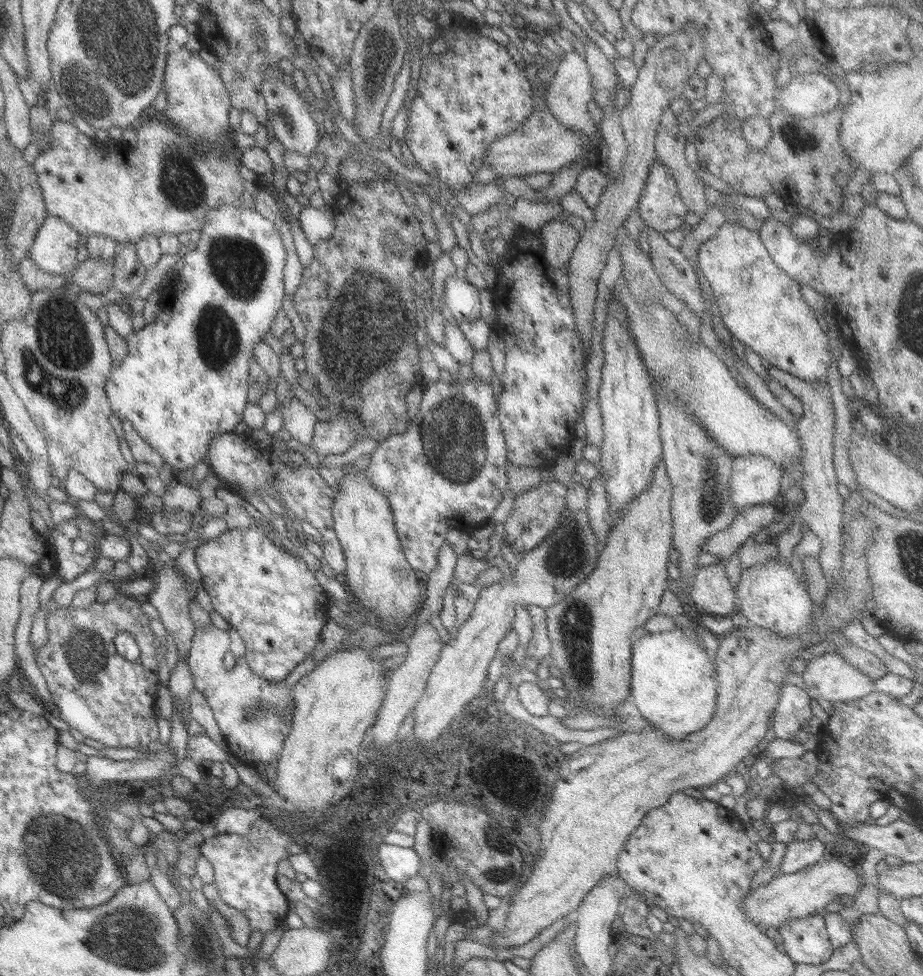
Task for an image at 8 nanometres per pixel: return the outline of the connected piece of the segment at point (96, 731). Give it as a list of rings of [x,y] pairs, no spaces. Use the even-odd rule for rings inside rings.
[[[116,594],[109,602],[93,601],[85,608],[67,606],[50,610],[45,617],[46,639],[35,651],[34,659],[52,698],[55,715],[68,729],[73,728],[84,738],[96,740],[105,747],[133,748],[143,753],[151,750],[158,741],[156,718],[153,716],[158,658],[156,641],[149,629],[149,618],[139,609],[139,605],[136,599]],[[120,632],[129,632],[138,646],[139,656],[134,661],[127,661],[114,649],[112,640]]]

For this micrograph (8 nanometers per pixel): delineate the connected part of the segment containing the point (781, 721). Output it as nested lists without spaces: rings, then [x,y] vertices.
[[[783,682],[778,686],[777,704],[771,713],[773,736],[783,740],[792,740],[802,726],[806,726],[812,717],[810,699],[804,689]]]

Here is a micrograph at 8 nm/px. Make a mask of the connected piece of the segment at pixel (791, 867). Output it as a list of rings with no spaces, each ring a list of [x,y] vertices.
[[[799,835],[785,847],[778,874],[791,874],[822,858],[823,844],[813,836]]]

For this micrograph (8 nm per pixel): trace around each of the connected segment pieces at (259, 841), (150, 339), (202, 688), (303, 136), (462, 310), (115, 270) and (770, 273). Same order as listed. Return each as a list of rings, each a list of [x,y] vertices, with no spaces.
[[[259,816],[251,824],[248,835],[217,833],[203,840],[200,844],[200,855],[206,858],[213,869],[212,888],[216,890],[221,902],[224,902],[225,905],[233,908],[236,912],[243,914],[251,932],[267,934],[279,927],[286,918],[289,902],[277,888],[275,883],[275,874],[277,872],[274,869],[279,860],[286,858],[285,847],[291,842],[295,843],[289,838],[287,833],[284,831],[278,832],[275,825],[272,825],[264,817]]]
[[[222,206],[211,208],[204,217],[199,229],[199,240],[195,243],[195,249],[181,252],[180,263],[174,269],[174,276],[165,291],[160,293],[158,306],[161,308],[159,315],[153,323],[146,323],[141,330],[132,331],[124,339],[127,343],[127,352],[123,360],[110,368],[107,375],[107,382],[104,386],[107,403],[110,412],[121,422],[128,422],[135,434],[149,446],[153,448],[162,462],[169,465],[171,470],[181,470],[193,468],[198,462],[205,461],[204,457],[211,439],[219,434],[234,433],[235,427],[241,422],[241,416],[247,402],[247,364],[253,358],[253,345],[263,338],[267,331],[273,329],[272,320],[281,309],[282,298],[284,298],[283,288],[283,267],[286,261],[285,247],[283,246],[281,235],[274,227],[274,224],[259,216],[253,209],[239,206]]]
[[[211,623],[208,628],[195,626],[194,635],[191,637],[191,644],[188,648],[186,665],[192,676],[193,689],[203,695],[207,702],[217,728],[223,735],[227,753],[234,756],[241,764],[253,765],[254,767],[265,766],[269,762],[276,762],[276,756],[281,748],[283,739],[287,736],[293,702],[290,696],[291,690],[287,689],[282,682],[267,682],[259,678],[252,670],[248,669],[247,663],[237,660],[229,671],[223,667],[222,659],[228,651],[229,637],[227,631],[214,627]]]
[[[262,80],[260,82],[259,92],[264,98],[267,117],[270,118],[271,128],[274,136],[281,143],[287,152],[296,152],[303,156],[311,155],[318,143],[317,126],[311,119],[307,106],[303,104],[303,98],[299,97],[293,89],[287,87],[284,83],[277,80]]]
[[[456,270],[445,279],[441,301],[457,323],[479,316],[479,290],[466,281],[464,271]]]
[[[120,243],[112,259],[112,286],[119,294],[134,294],[141,284],[146,270],[136,255],[134,243]]]
[[[725,223],[709,239],[703,241],[697,250],[695,260],[698,268],[711,288],[716,309],[719,311],[723,326],[740,344],[751,348],[765,365],[786,372],[792,377],[806,381],[820,381],[826,378],[830,363],[828,336],[819,327],[812,309],[803,302],[799,283],[791,280],[773,264],[757,232],[746,229],[740,224]]]

